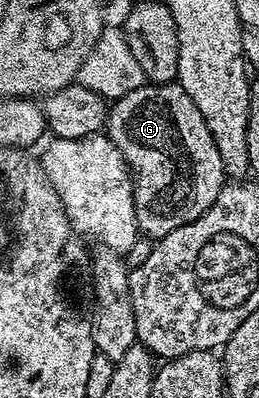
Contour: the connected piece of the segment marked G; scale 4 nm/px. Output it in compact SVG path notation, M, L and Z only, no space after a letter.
M177 81L143 85L113 100L106 113L104 134L112 141L112 145L116 145L130 169L134 181L136 225L139 232L151 241L162 239L172 233L172 229L180 229L180 225L196 221L196 217L203 215L222 191L224 172L220 153L212 141L212 135L208 133L208 125L200 109L196 109L196 101L184 93Z

